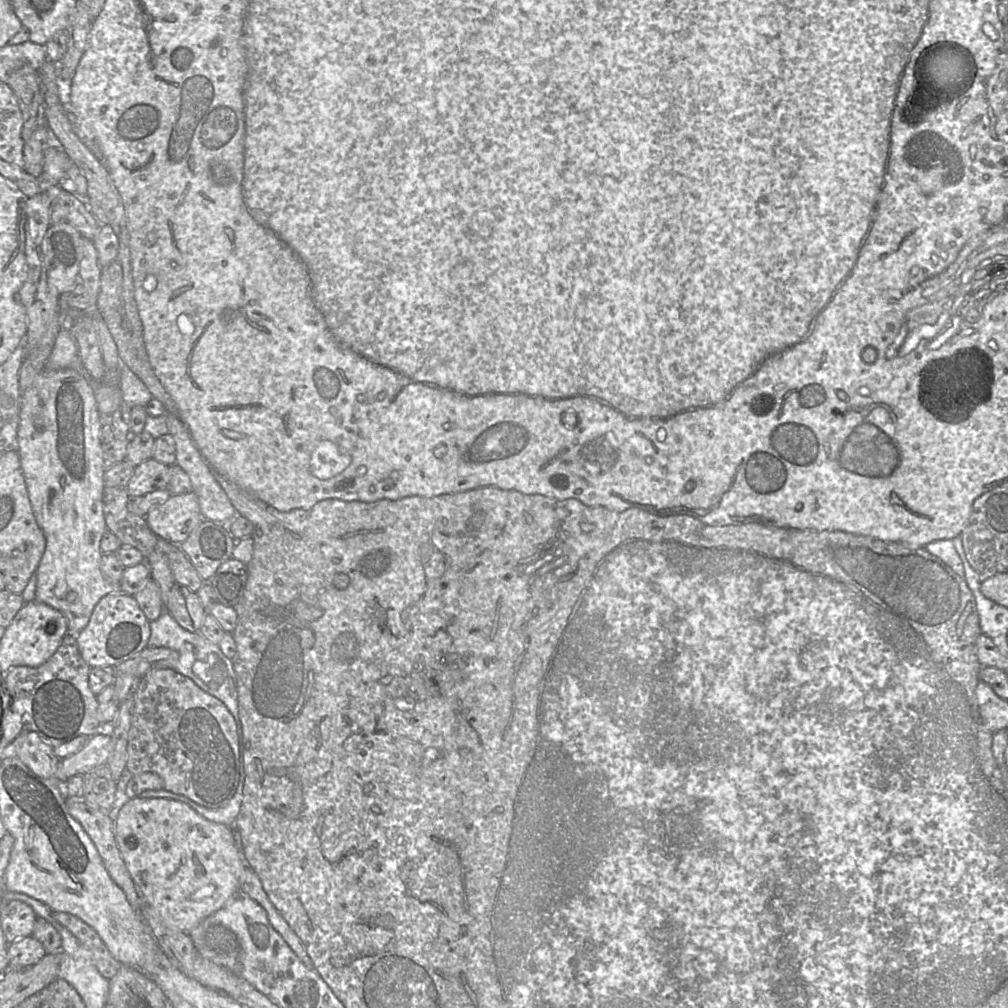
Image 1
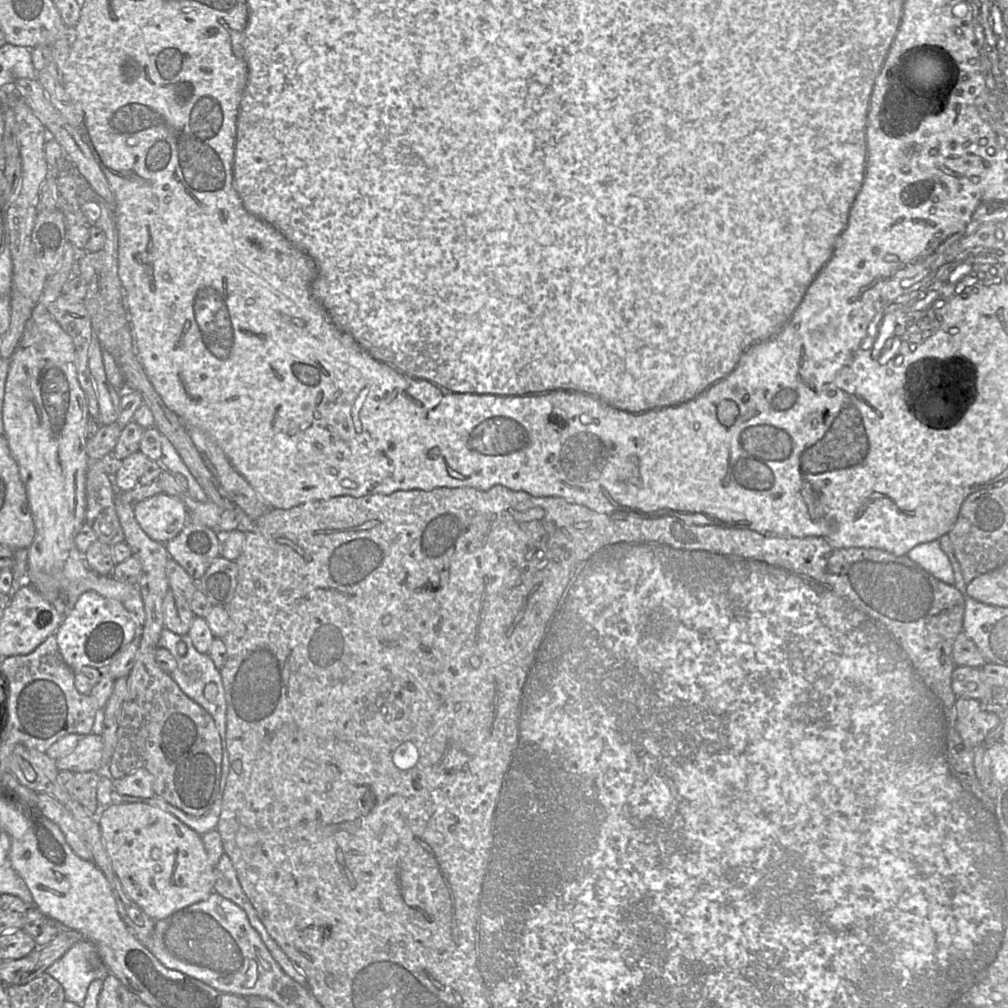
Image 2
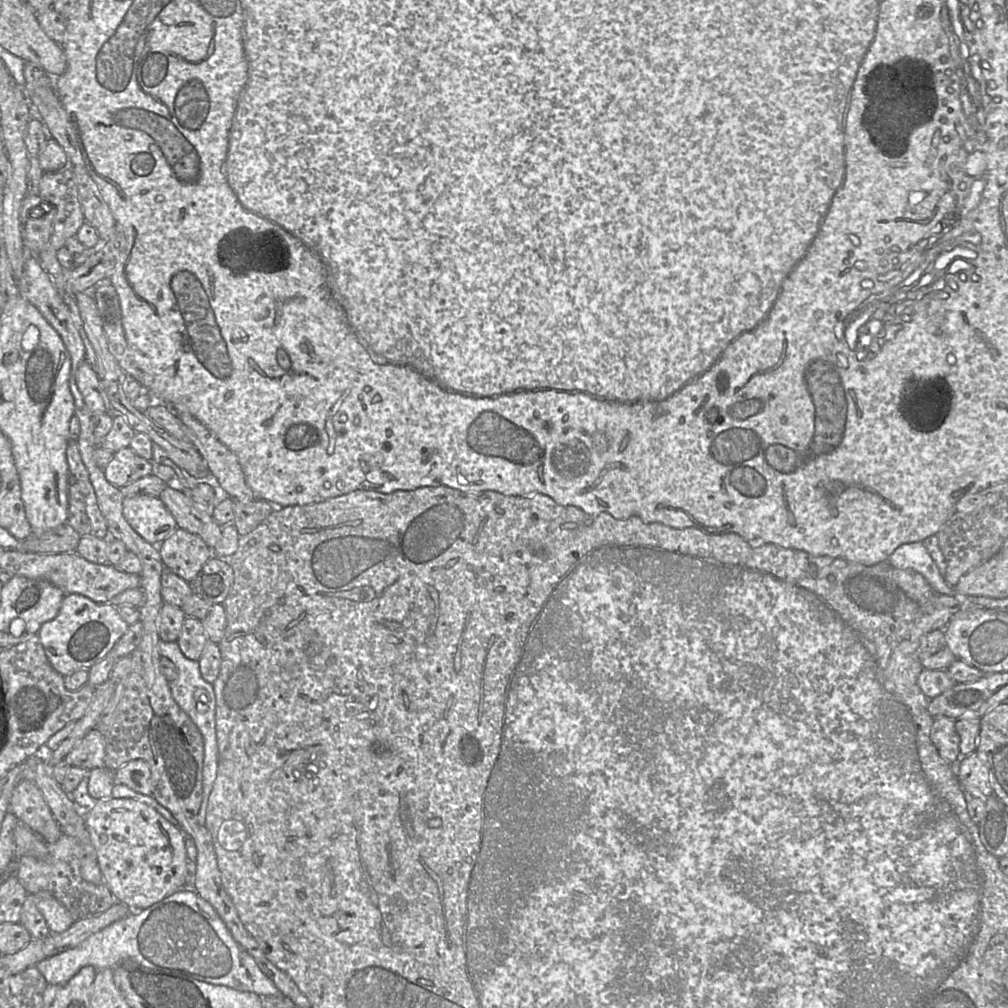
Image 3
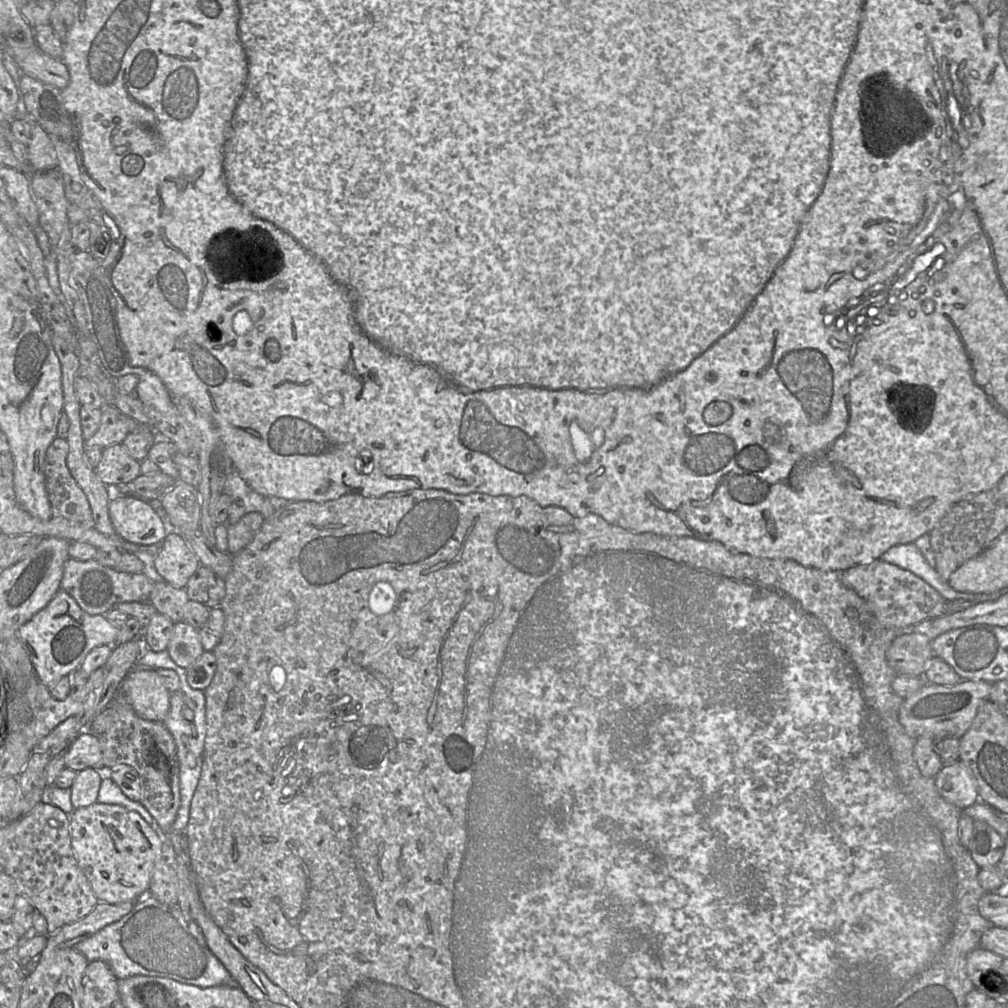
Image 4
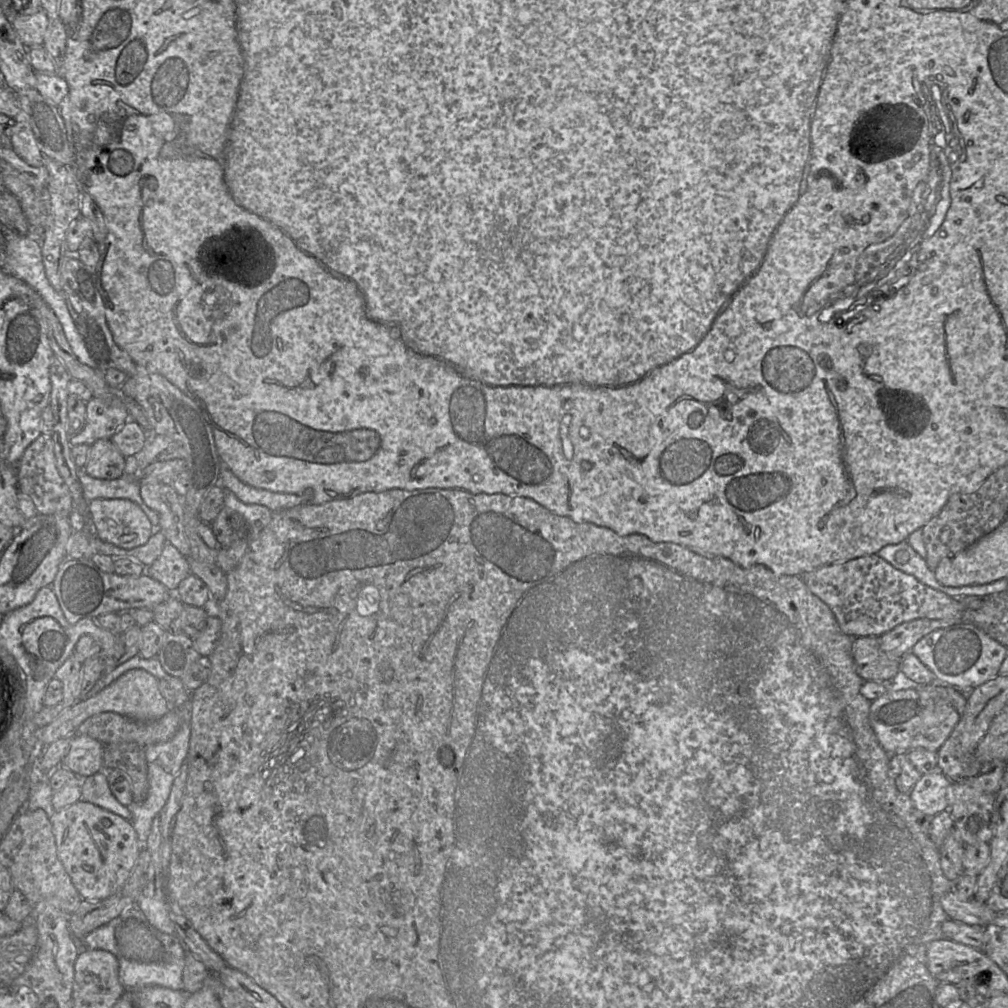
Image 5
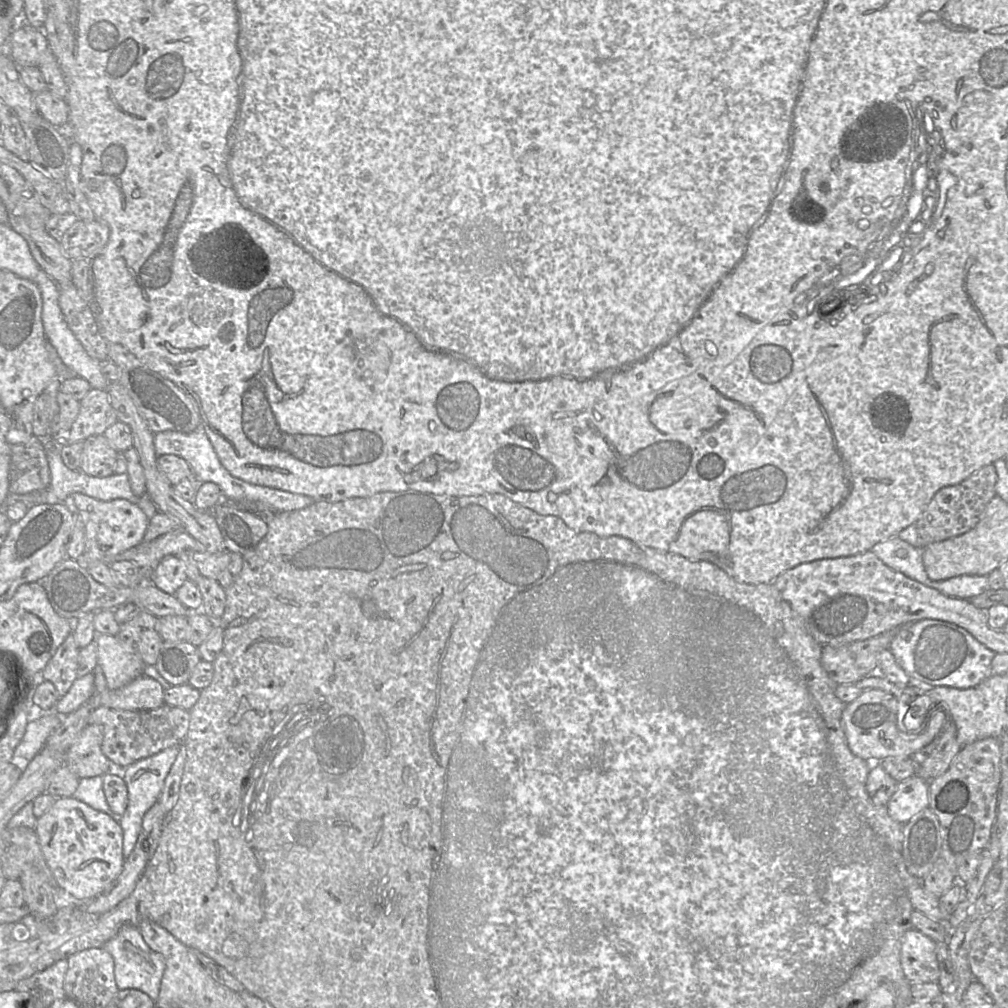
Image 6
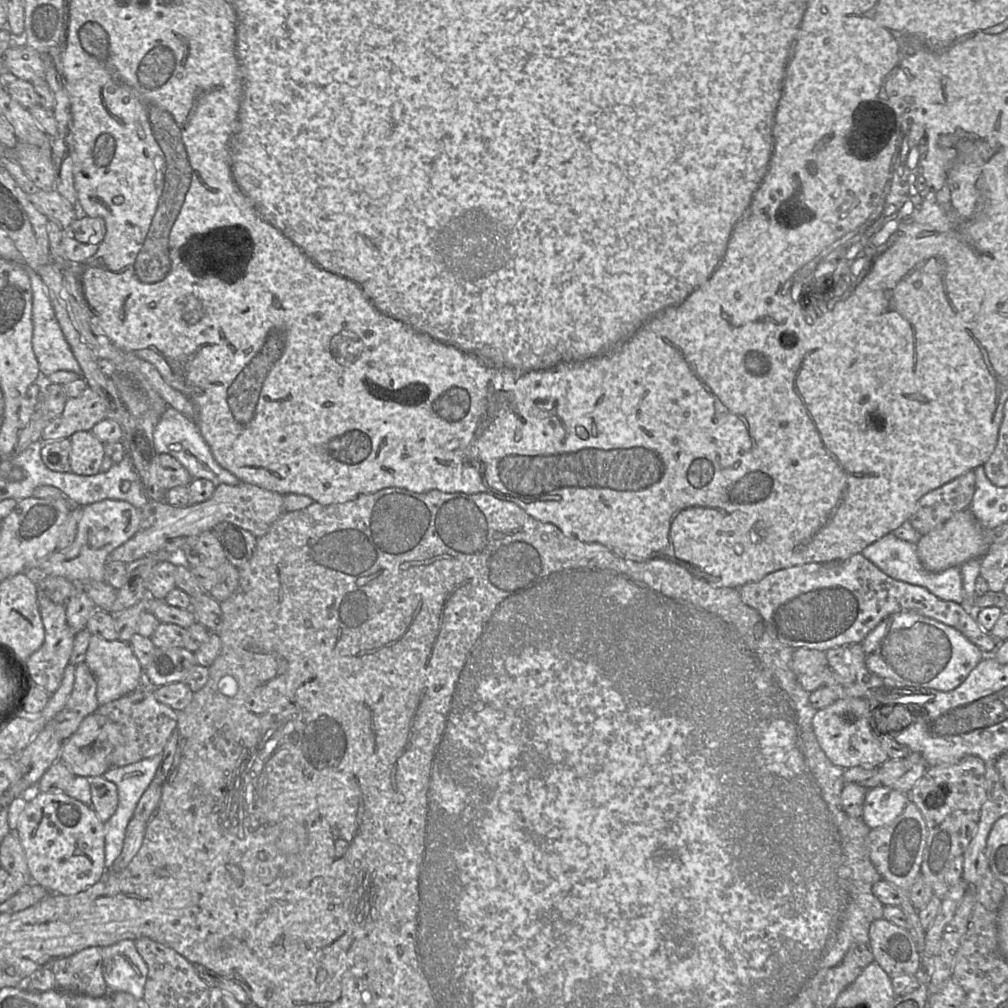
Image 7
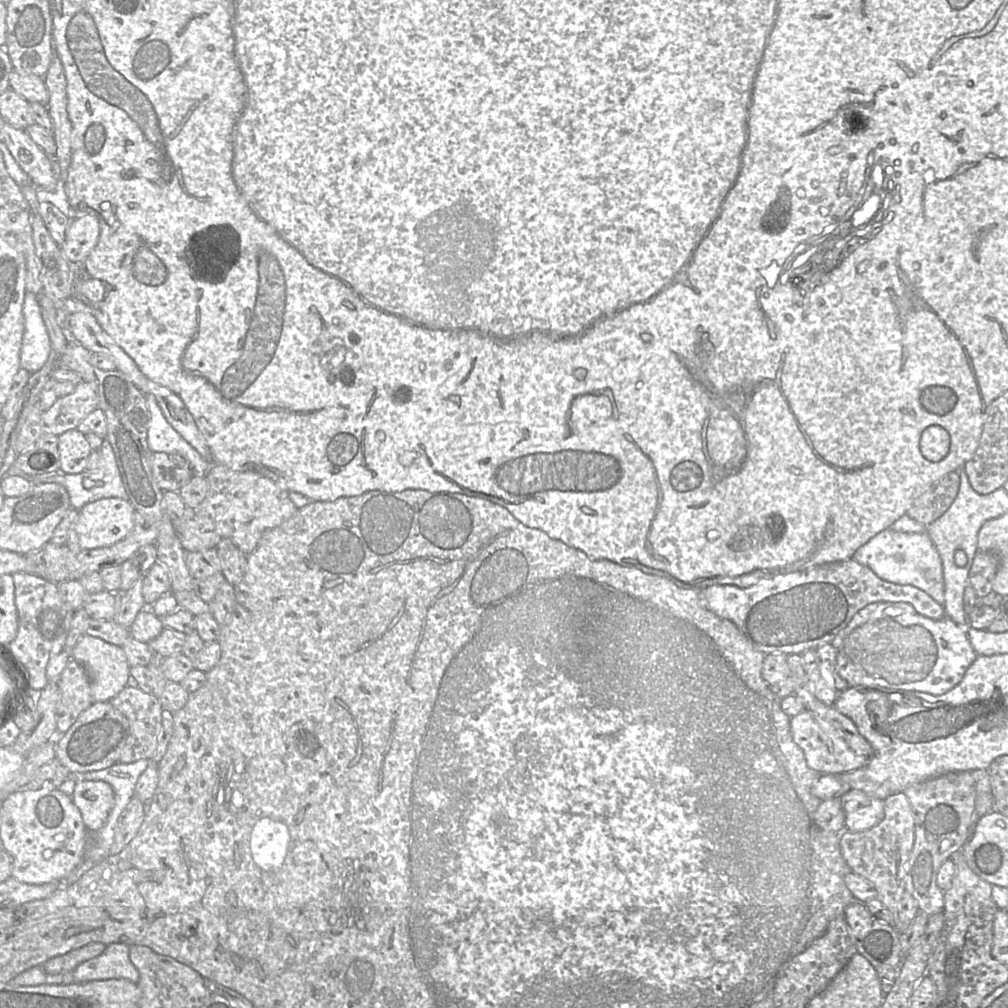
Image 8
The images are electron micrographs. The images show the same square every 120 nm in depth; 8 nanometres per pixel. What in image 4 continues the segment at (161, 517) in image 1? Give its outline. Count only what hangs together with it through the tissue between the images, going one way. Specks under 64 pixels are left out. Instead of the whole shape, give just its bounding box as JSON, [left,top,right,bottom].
[109,495,168,545]

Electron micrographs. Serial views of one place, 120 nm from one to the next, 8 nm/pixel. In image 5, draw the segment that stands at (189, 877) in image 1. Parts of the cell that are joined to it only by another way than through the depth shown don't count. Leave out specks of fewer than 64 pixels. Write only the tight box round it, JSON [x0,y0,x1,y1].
[50,800,142,901]

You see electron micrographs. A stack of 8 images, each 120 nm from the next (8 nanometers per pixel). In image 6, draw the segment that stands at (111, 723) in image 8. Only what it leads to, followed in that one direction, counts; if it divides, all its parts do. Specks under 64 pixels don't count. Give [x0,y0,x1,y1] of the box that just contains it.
[64,724,113,779]

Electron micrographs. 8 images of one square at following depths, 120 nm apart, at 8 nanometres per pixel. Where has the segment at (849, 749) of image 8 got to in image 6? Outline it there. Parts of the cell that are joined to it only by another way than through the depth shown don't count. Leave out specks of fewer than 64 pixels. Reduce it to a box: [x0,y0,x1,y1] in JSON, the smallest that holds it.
[842,689,949,762]

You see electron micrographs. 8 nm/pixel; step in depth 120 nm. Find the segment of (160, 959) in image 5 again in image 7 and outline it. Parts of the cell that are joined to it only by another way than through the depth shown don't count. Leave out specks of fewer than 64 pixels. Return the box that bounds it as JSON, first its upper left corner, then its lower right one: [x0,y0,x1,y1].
[102,939,148,999]

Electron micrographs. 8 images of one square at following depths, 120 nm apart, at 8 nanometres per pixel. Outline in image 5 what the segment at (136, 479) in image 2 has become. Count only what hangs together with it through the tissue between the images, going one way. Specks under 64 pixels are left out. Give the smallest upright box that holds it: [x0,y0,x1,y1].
[84,439,126,480]

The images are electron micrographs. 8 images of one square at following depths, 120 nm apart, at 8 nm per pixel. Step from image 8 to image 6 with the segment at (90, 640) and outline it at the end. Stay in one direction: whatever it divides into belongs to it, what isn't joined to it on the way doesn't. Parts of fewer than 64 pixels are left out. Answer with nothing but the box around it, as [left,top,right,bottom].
[94,633,144,690]

